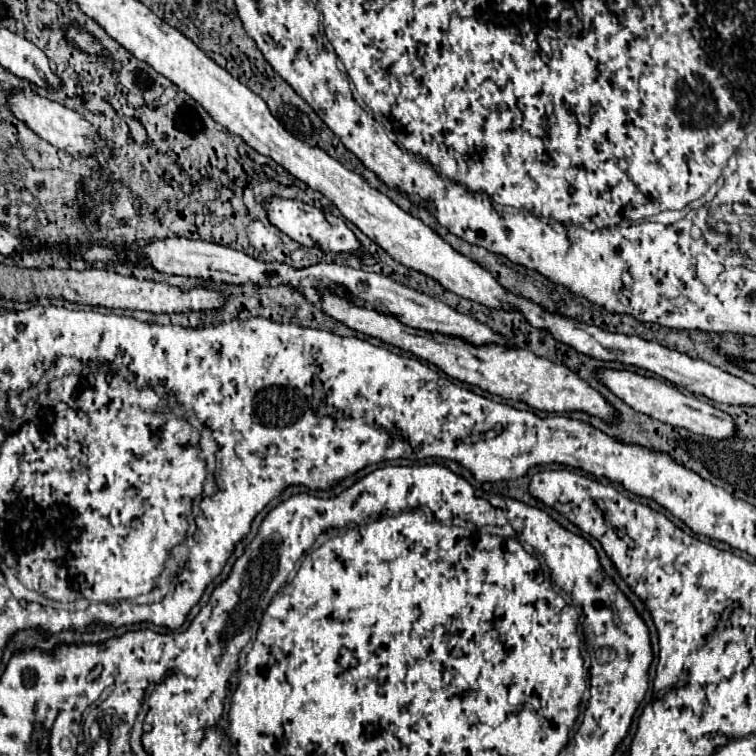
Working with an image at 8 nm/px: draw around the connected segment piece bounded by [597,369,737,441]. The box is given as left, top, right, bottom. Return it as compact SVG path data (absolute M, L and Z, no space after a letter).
M613 369L597 371L597 377L619 399L623 399L629 407L633 407L635 411L647 413L649 417L655 417L655 419L659 419L663 423L669 423L669 425L675 425L675 427L683 427L683 429L689 429L689 431L693 431L697 435L719 439L719 441L721 439L731 439L737 433L737 423L735 423L735 419L731 415L727 415L721 409L715 409L713 405L709 405L705 401L699 401L695 397L679 393L679 389L667 385L661 379L643 377L643 375L637 375L637 373L631 373L631 371L613 371Z

